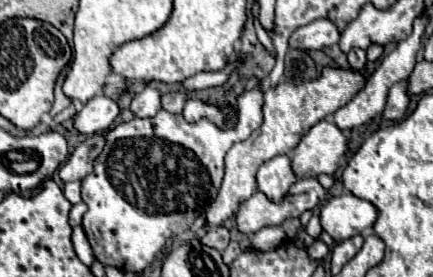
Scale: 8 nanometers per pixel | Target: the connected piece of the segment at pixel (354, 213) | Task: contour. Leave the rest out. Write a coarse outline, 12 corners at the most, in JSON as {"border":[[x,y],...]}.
{"border":[[352,193],[320,209],[322,229],[334,241],[372,227],[376,207]]}

